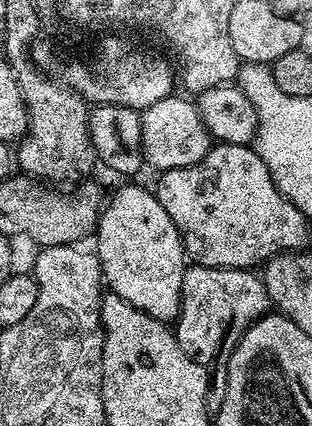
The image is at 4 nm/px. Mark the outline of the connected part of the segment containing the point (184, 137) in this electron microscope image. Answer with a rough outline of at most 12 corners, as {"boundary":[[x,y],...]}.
{"boundary":[[178,94],[142,109],[144,161],[160,173],[213,146],[198,107]]}

